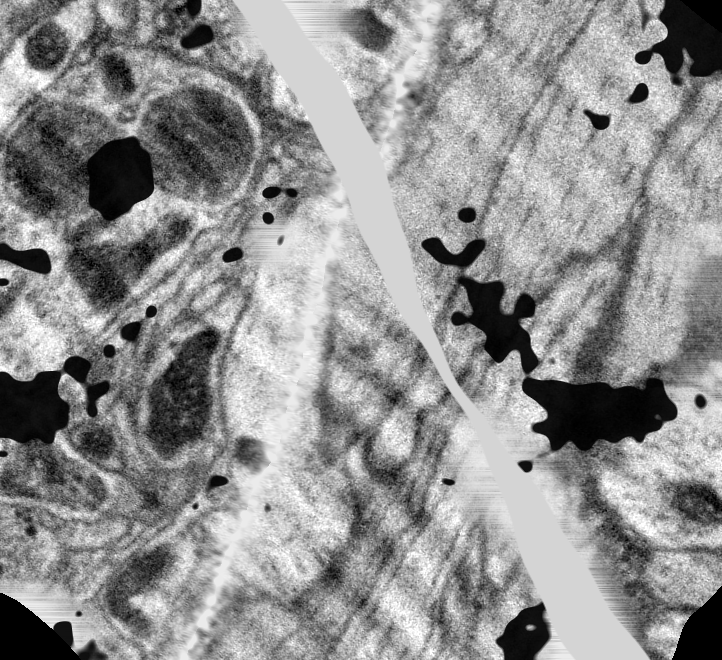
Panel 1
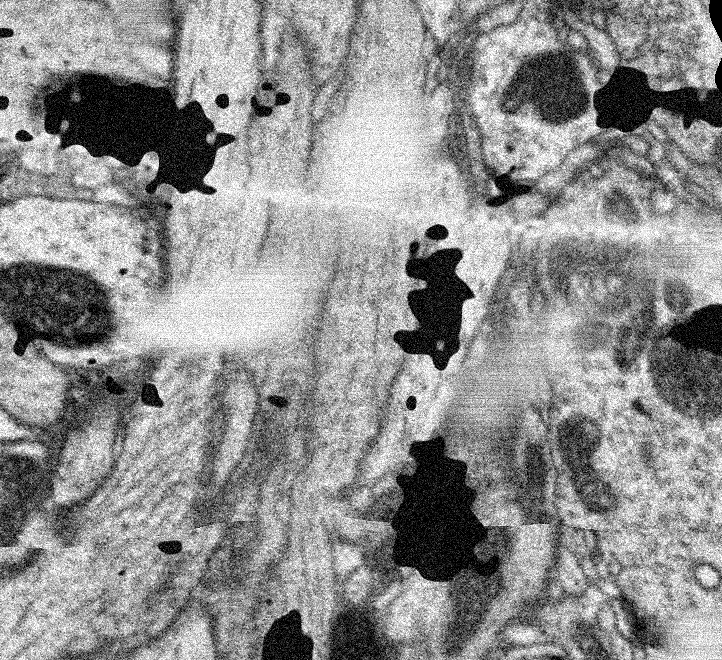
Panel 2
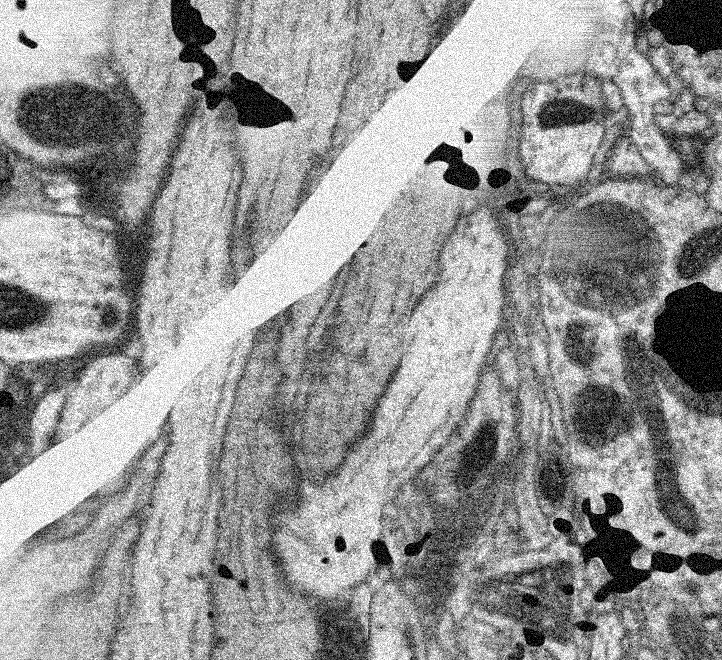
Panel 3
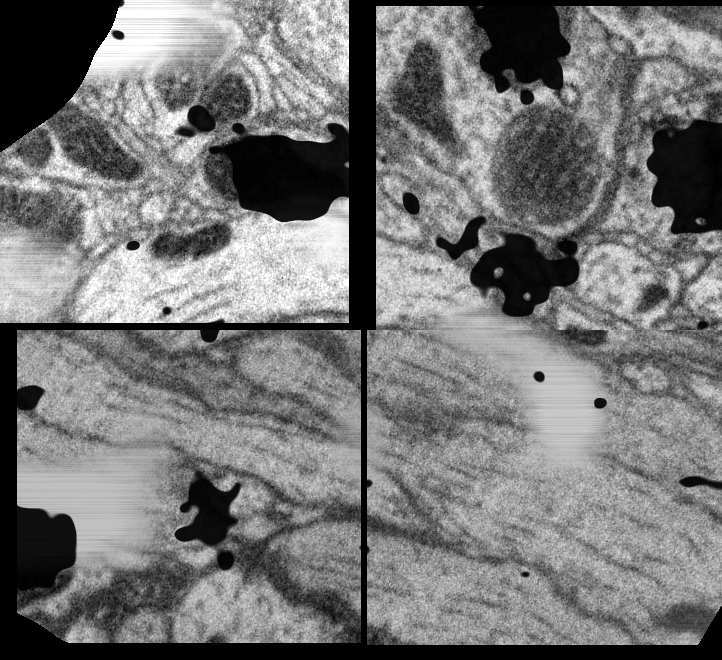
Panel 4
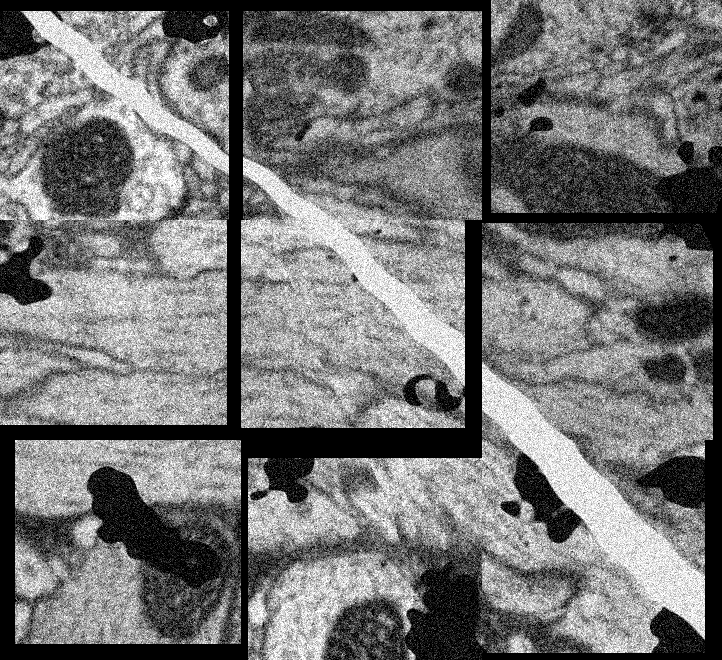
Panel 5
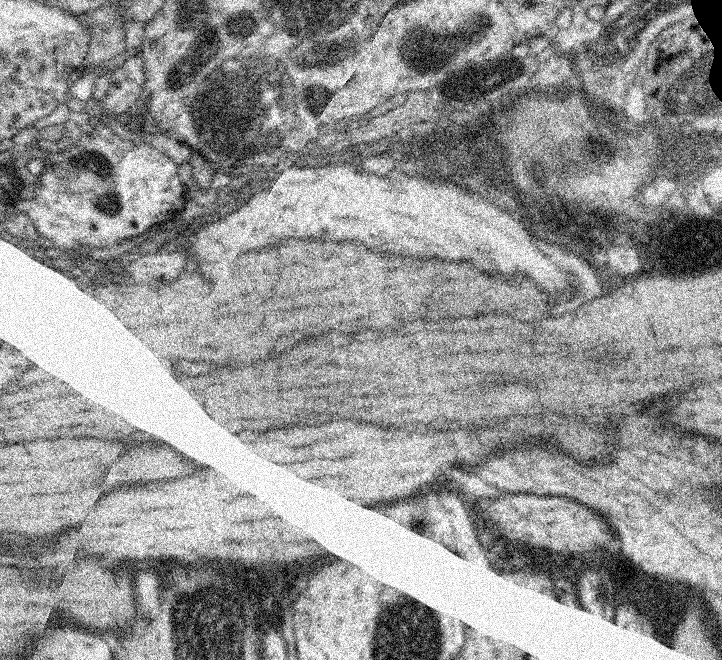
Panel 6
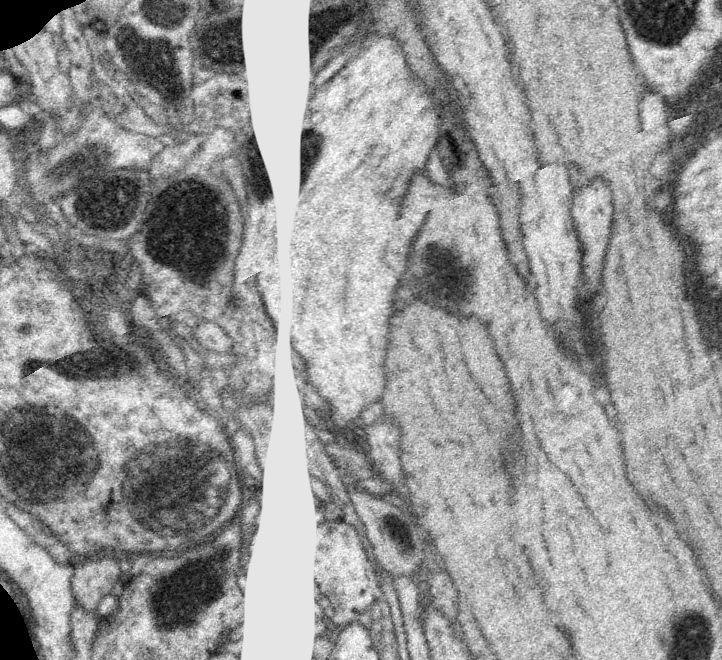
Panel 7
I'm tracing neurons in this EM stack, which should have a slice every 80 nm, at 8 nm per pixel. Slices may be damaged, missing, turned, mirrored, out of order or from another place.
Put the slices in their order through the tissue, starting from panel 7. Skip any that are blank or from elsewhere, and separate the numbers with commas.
7, 4, 1, 3, 6, 2, 5

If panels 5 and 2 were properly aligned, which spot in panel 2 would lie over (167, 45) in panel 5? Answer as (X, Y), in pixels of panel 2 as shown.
(652, 161)

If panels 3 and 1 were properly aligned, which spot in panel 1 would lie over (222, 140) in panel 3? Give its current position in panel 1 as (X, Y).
(599, 236)

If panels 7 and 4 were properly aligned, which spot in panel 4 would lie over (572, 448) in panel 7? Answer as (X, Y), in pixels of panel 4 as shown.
(481, 500)

